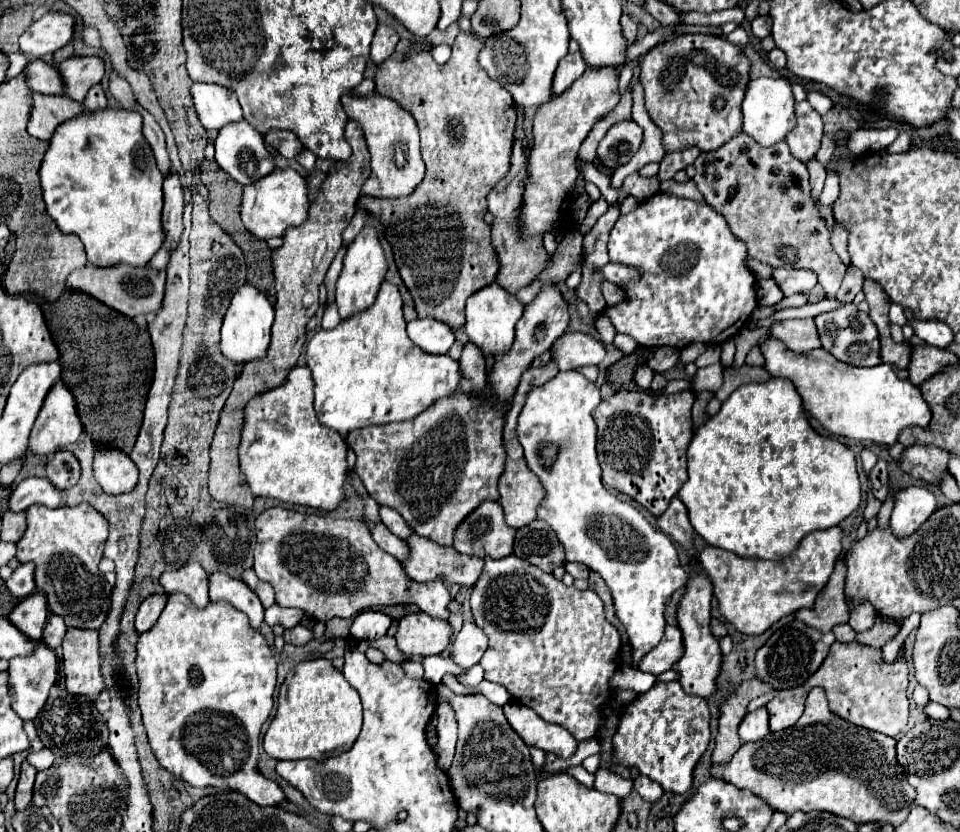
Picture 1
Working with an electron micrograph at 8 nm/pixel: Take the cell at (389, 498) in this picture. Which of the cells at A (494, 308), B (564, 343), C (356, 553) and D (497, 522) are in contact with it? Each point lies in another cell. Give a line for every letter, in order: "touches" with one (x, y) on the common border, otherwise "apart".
A: touches (513, 334)
B: touches (557, 338)
C: apart
D: touches (468, 515)

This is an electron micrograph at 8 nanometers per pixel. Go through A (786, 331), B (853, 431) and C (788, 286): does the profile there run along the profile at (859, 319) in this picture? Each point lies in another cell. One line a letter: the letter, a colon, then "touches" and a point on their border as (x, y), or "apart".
A: touches (817, 332)
B: touches (847, 362)
C: apart

